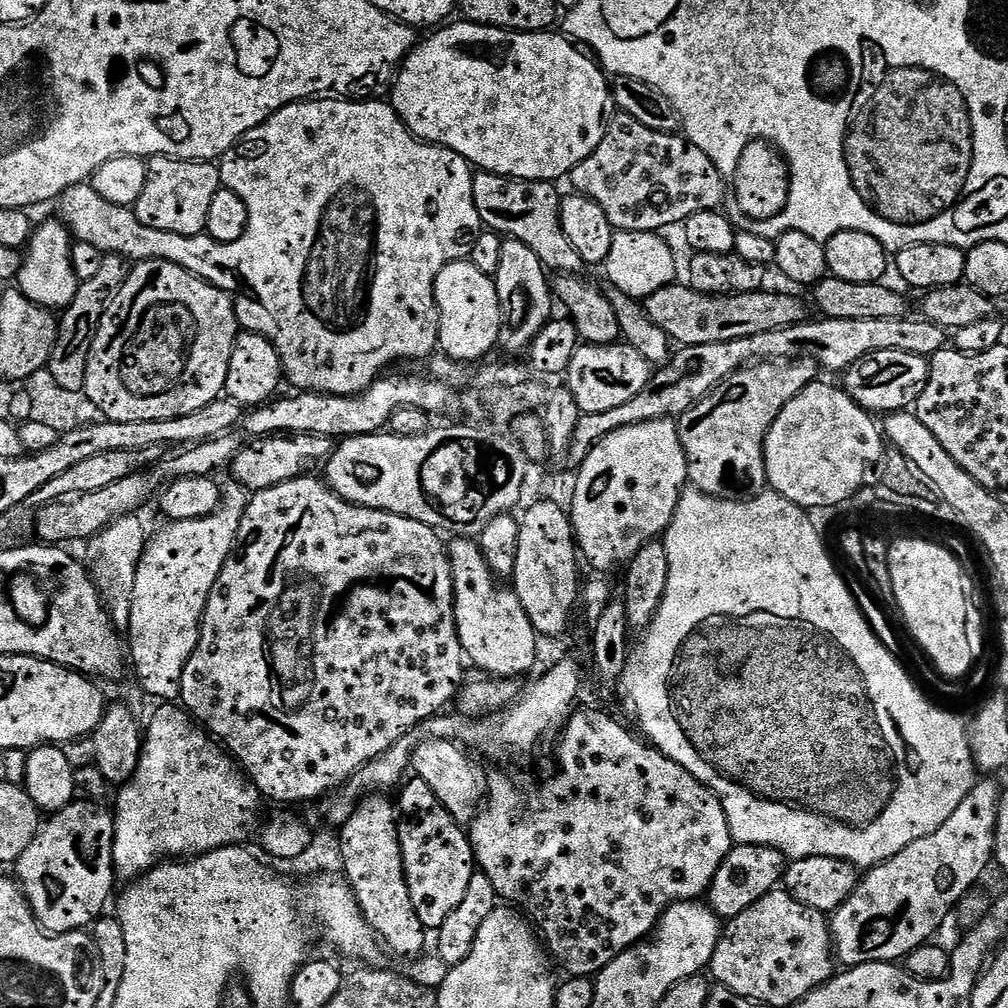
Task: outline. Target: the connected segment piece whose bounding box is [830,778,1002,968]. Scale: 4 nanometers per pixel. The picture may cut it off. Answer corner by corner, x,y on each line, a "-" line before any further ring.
977,779
968,797
956,807
954,814
942,826
938,826
934,834
926,834
926,838
918,838
918,842
910,842
910,846
906,846
889,860
869,867
865,876
863,873
854,894
850,894
842,907
830,916
834,956
839,963
841,960
844,966
856,968
860,964
900,962
915,948
922,947
935,937
932,935
943,926
952,907
983,878
988,864
990,868
993,863
1002,793
992,780
995,779

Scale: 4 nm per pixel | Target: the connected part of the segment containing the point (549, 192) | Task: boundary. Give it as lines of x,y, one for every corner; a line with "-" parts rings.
477,171
473,175
474,204
481,223
489,230
507,239
514,239
534,250
547,271
554,274
577,275
584,268
577,251
569,244
561,226
561,193
551,181
514,180
494,175
493,172

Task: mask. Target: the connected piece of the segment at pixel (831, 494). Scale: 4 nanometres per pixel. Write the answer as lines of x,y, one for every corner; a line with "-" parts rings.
813,382
805,386
800,393
794,398
790,398
790,402
786,402
786,406
778,414
778,418
774,418
774,426
770,426
770,430
766,434
766,442
764,443
764,457
766,458
766,472
768,474
768,482
771,491
777,492
782,498
786,498
790,502
794,502
800,508
809,510
814,507
837,507
842,502
849,499
860,488
865,487
866,480
864,475
868,472
871,464
880,464
886,453
886,440
882,435
882,428
879,423
876,424
871,415
865,412
853,402
844,391
843,387
832,384
820,384
821,382

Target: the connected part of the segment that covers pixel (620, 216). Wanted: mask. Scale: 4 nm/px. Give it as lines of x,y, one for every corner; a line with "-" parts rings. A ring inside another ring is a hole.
620,112
609,119
602,142
598,142
598,150
594,150
590,158
574,166
570,183
576,187
573,189
579,195
602,206
616,232
660,234
665,231
663,228
668,228
671,224
683,225
684,220
694,214
717,211
724,200
726,180
714,166
714,162
710,162
710,158
683,135
650,130
650,126
642,126
642,122
630,118
630,114

